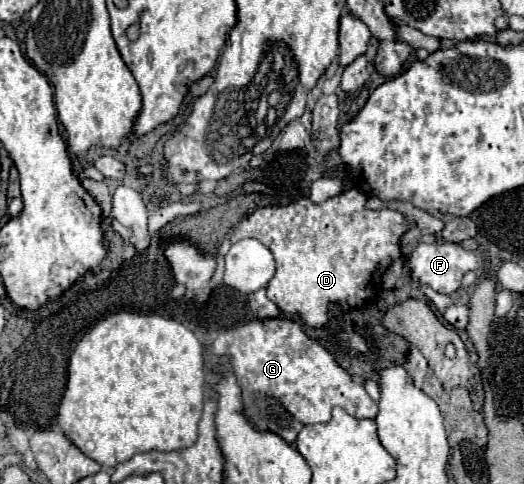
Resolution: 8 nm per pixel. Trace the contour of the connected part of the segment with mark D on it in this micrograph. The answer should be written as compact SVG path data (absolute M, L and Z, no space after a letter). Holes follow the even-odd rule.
M358 188L342 192L326 200L324 204L312 204L308 198L296 200L288 206L266 206L256 210L252 216L242 220L234 232L232 242L240 238L256 238L264 246L270 248L276 260L276 274L268 282L268 298L286 314L298 314L310 328L322 328L328 322L328 310L332 304L342 304L344 312L348 308L364 306L364 302L376 296L378 284L386 268L400 258L400 238L406 234L414 224L408 224L406 218L396 210L368 210L366 208L366 194ZM380 266L380 280L374 276L376 268Z

